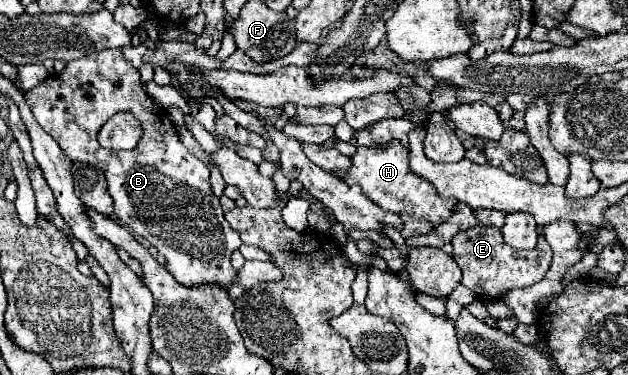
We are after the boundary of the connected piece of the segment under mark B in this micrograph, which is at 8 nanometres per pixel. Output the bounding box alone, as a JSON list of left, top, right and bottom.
[25,49,241,286]

